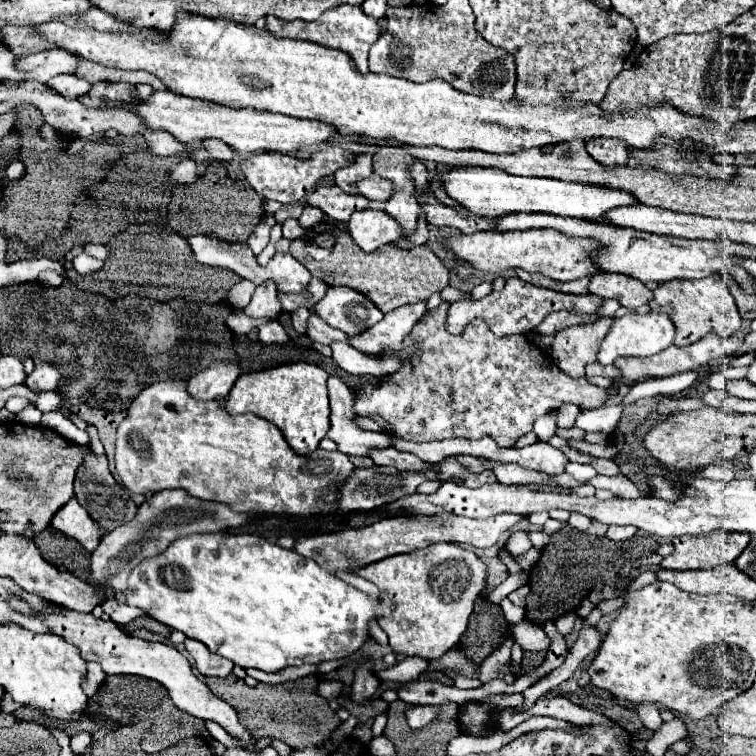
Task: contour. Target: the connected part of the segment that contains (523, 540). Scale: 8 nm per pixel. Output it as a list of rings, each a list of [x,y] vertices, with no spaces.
[[[513,532],[509,536],[509,544],[507,544],[509,552],[515,556],[515,558],[521,558],[529,548],[531,548],[531,542],[527,538],[527,532]]]

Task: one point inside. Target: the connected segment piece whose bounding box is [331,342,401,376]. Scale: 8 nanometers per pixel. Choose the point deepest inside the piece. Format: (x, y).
(349, 358)

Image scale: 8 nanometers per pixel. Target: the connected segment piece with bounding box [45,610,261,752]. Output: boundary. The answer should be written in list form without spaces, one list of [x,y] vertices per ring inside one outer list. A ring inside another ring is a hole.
[[[67,610],[69,616],[45,616],[49,620],[49,626],[53,628],[53,634],[61,636],[63,640],[71,642],[75,648],[79,648],[79,654],[87,662],[99,662],[101,668],[111,676],[111,674],[139,674],[151,680],[157,680],[163,684],[171,696],[171,700],[177,704],[177,708],[189,712],[195,718],[201,720],[211,720],[217,722],[231,738],[235,738],[243,750],[249,752],[261,752],[257,748],[257,740],[239,724],[237,712],[233,706],[217,698],[197,676],[193,674],[189,662],[185,656],[181,656],[173,646],[159,644],[159,642],[145,642],[133,636],[127,636],[115,622],[111,620],[101,620],[95,618],[93,614],[81,614]]]

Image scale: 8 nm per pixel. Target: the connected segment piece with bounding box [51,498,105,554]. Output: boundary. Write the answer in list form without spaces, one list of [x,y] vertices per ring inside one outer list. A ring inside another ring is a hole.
[[[75,498],[69,500],[69,504],[65,504],[53,516],[51,526],[61,534],[65,534],[67,538],[77,540],[87,554],[91,554],[99,546],[101,538],[105,536],[103,528],[85,512],[85,508],[79,506]]]

